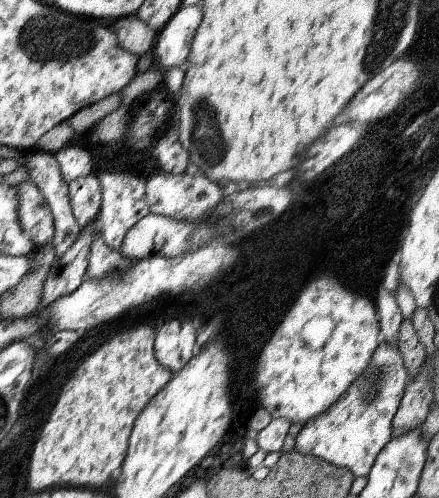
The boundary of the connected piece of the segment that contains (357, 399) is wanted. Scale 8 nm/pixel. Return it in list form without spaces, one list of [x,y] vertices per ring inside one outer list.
[[[381,341],[370,364],[355,383],[327,411],[303,425],[295,437],[294,450],[320,458],[329,464],[344,467],[355,478],[366,477],[380,451],[393,437],[393,418],[399,409],[409,374],[397,345]]]

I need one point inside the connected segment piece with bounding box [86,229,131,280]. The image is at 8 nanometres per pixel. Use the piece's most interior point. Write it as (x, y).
(102, 259)

